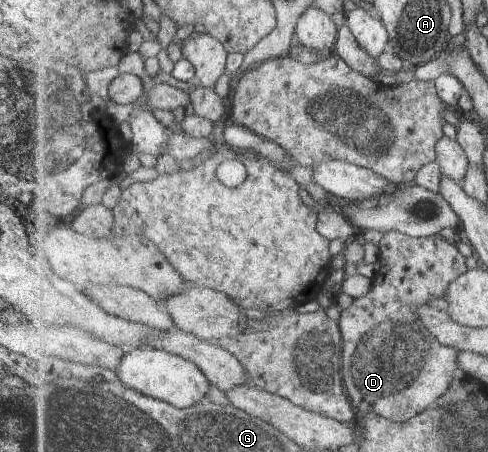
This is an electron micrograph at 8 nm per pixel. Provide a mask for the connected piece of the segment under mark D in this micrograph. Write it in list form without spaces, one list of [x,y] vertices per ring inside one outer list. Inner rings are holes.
[[[390,230],[386,232],[379,244],[379,256],[378,256],[378,270],[373,280],[372,291],[362,296],[361,298],[353,300],[351,306],[344,310],[340,310],[339,327],[341,328],[342,335],[344,335],[344,381],[350,397],[356,406],[356,409],[360,410],[360,413],[379,414],[380,417],[386,417],[396,422],[410,422],[414,418],[419,416],[423,411],[426,411],[433,404],[435,404],[450,388],[454,381],[454,371],[456,371],[456,356],[458,355],[457,349],[454,347],[448,347],[440,343],[439,339],[432,336],[428,329],[424,327],[420,319],[417,317],[416,309],[422,305],[428,305],[428,301],[431,298],[447,298],[448,289],[455,279],[458,279],[461,275],[464,275],[468,271],[466,267],[466,257],[458,251],[455,243],[449,243],[446,239],[440,235],[433,235],[432,237],[420,237],[415,238],[404,232]]]

